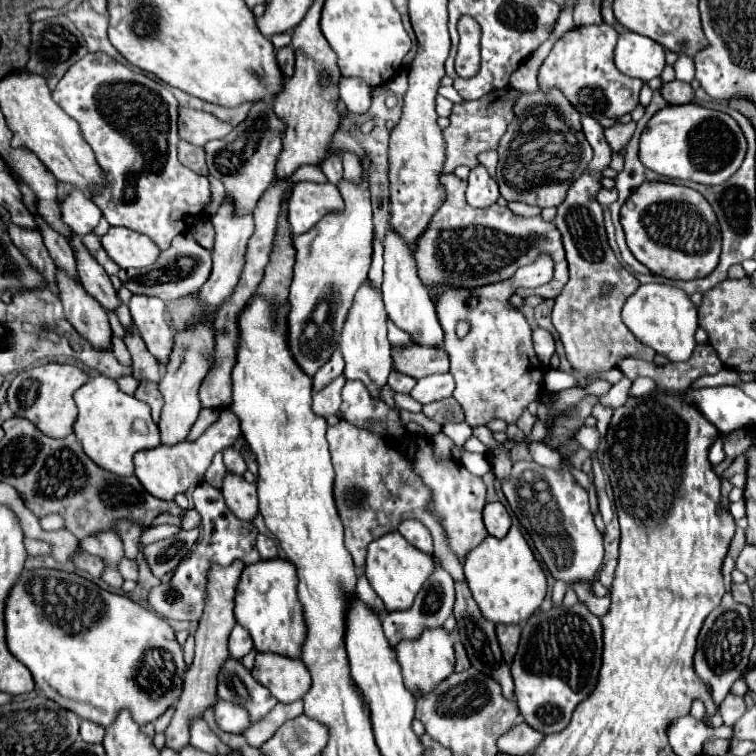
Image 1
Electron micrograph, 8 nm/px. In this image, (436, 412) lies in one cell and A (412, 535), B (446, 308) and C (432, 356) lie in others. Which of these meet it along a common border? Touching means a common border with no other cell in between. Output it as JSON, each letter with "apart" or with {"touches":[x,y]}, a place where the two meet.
{"A":"apart","B":{"touches":[460,406]},"C":"apart"}

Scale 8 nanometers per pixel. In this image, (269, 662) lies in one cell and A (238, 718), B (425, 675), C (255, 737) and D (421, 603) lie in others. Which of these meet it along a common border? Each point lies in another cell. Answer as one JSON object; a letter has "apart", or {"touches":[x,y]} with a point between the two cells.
{"A":"apart","B":"apart","C":{"touches":[289,702]},"D":"apart"}

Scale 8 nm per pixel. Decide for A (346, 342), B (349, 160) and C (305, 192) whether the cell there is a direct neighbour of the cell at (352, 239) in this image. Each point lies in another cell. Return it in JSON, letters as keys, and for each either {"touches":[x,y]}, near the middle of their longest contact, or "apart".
{"A":{"touches":[347,314]},"B":{"touches":[360,174]},"C":{"touches":[326,214]}}

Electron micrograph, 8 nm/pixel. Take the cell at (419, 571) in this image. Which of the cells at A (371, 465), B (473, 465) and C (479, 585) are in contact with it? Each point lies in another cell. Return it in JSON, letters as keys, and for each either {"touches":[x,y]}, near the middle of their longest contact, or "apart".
{"A":{"touches":[371,542]},"B":"apart","C":"apart"}

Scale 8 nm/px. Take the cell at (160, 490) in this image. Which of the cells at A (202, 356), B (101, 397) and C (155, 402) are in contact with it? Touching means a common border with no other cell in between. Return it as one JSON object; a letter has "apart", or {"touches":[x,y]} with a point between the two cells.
{"A":{"touches":[173,444]},"B":{"touches":[141,450]},"C":"apart"}

